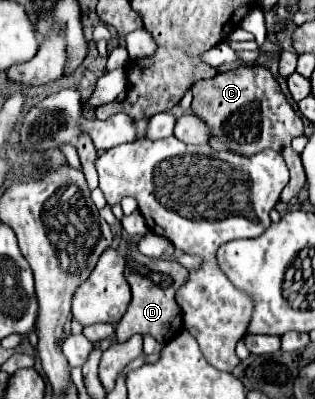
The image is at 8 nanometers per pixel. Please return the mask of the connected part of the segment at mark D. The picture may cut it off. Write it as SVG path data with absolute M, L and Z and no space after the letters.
M135 243L129 245L125 259L127 259L125 279L131 287L133 299L131 299L127 313L121 317L121 321L115 327L117 343L127 341L135 333L139 333L139 335L149 333L161 345L165 345L165 343L169 343L169 339L173 339L183 329L183 315L181 315L181 307L175 301L175 295L177 295L179 287L183 287L183 283L187 283L189 271L175 259L171 259L171 261L169 259L151 259L151 257L139 253Z

